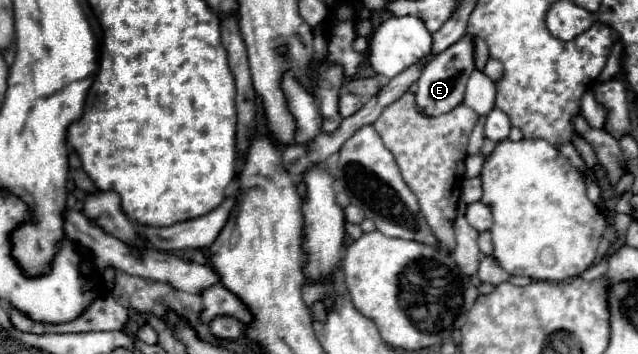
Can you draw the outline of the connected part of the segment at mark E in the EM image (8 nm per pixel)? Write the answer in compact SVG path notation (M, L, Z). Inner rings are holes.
M465 34L459 42L455 42L453 46L449 46L445 52L437 54L425 68L423 74L417 82L417 106L423 114L427 116L439 116L445 112L451 112L455 106L459 106L463 102L463 94L465 94L465 86L467 86L467 78L471 76L471 72L475 70L475 58L473 58L473 36Z

